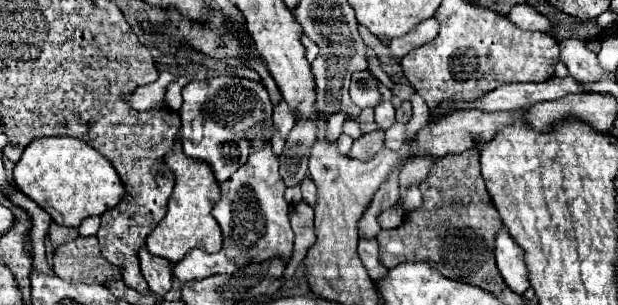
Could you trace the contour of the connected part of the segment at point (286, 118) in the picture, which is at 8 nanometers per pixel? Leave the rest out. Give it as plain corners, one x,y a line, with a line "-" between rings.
280,100
276,106
274,106
274,116
272,116
272,126
274,126
274,136
270,140
272,148
276,154
282,152
284,148
284,140
288,136
288,132
292,130
296,122
296,110
290,110
286,100

